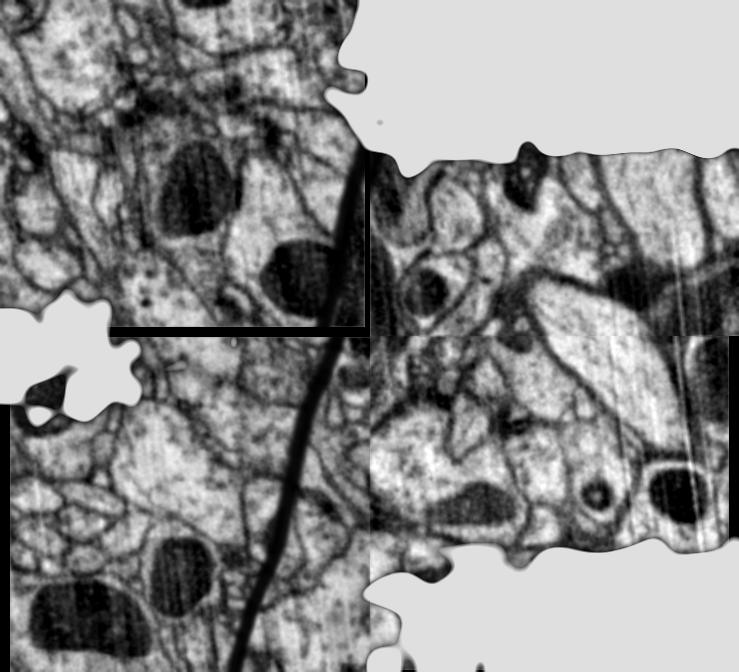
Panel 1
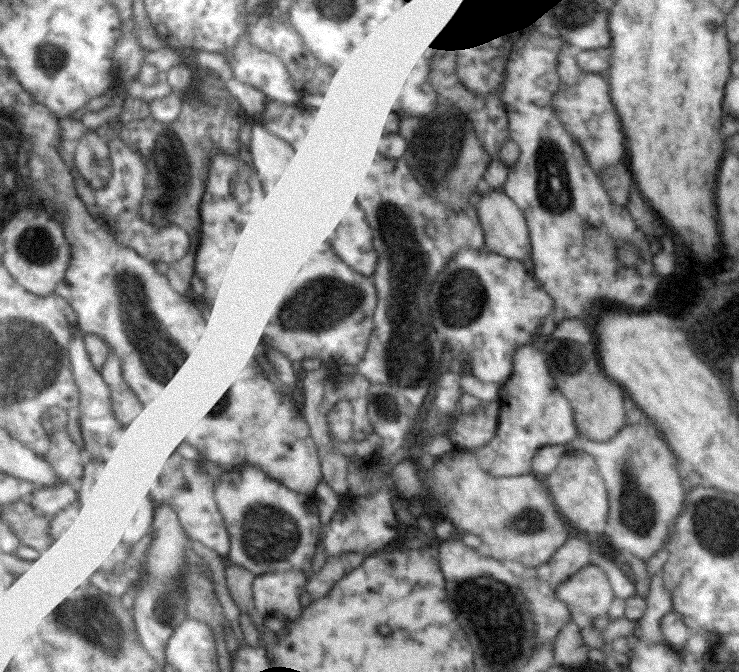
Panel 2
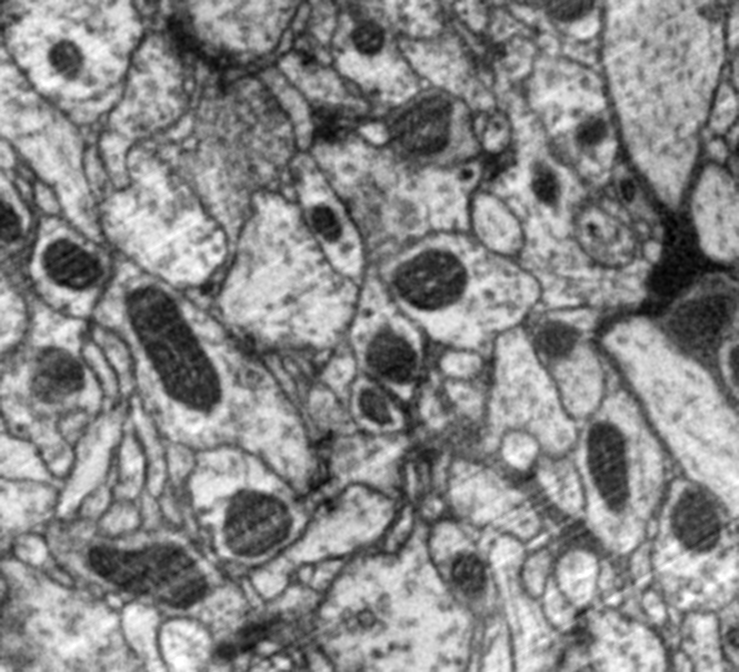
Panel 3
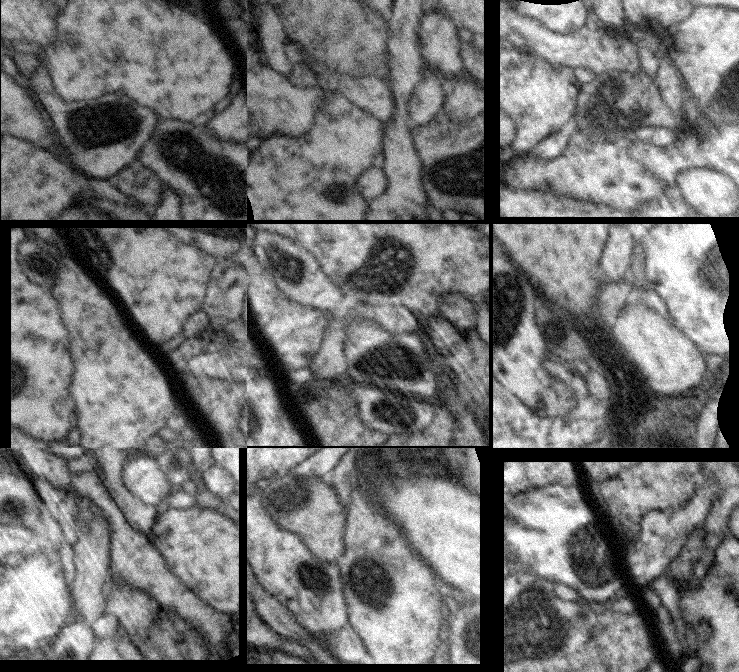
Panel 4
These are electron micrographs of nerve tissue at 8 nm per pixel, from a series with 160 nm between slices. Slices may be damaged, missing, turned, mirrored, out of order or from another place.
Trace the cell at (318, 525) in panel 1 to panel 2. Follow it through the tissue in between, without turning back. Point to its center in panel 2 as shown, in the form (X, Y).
(336, 566)

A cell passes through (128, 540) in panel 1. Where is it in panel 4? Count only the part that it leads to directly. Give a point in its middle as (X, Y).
(439, 40)

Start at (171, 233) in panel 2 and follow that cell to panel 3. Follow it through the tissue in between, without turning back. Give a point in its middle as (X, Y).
(158, 222)

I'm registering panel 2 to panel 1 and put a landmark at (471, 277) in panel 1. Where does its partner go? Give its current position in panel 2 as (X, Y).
(506, 281)

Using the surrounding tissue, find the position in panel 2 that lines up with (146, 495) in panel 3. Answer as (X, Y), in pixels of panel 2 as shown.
(162, 507)

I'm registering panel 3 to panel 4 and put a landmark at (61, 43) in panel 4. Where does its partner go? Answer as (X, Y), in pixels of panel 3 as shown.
(80, 180)

